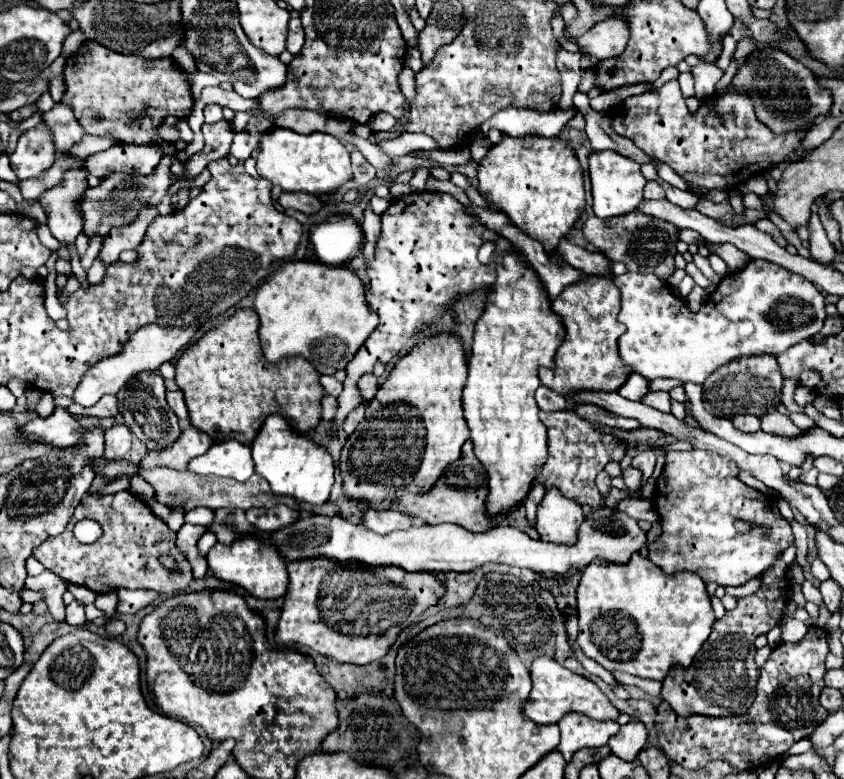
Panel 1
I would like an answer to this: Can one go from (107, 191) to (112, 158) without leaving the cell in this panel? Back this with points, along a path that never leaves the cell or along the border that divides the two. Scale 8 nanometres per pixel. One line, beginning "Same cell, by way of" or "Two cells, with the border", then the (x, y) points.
Two cells, with the border (101, 179), (107, 178), (109, 175), (115, 173), (142, 176), (151, 174), (156, 169), (157, 163), (160, 163), (160, 160), (162, 159), (163, 155)

